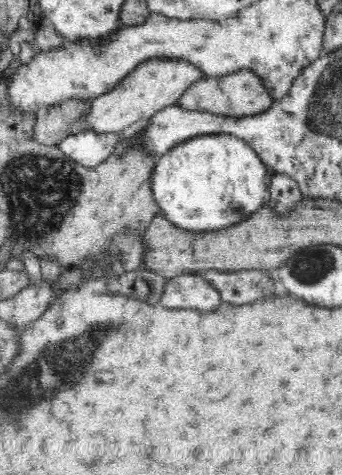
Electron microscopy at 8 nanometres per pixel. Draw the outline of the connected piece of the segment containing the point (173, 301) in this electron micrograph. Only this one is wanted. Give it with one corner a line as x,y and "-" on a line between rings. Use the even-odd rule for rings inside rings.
181,274
165,282
161,297
153,296
158,306
169,309
214,310
221,302
219,292
200,275

